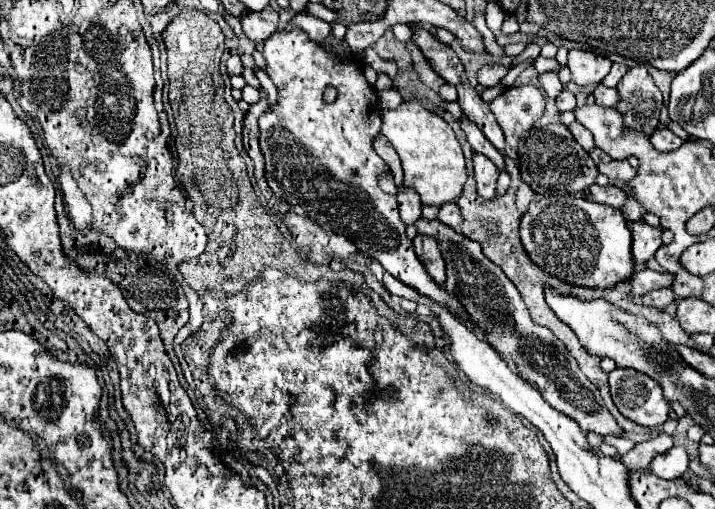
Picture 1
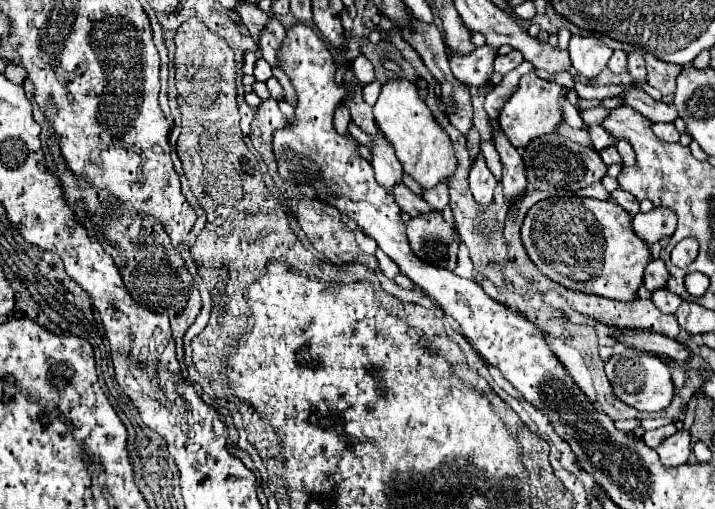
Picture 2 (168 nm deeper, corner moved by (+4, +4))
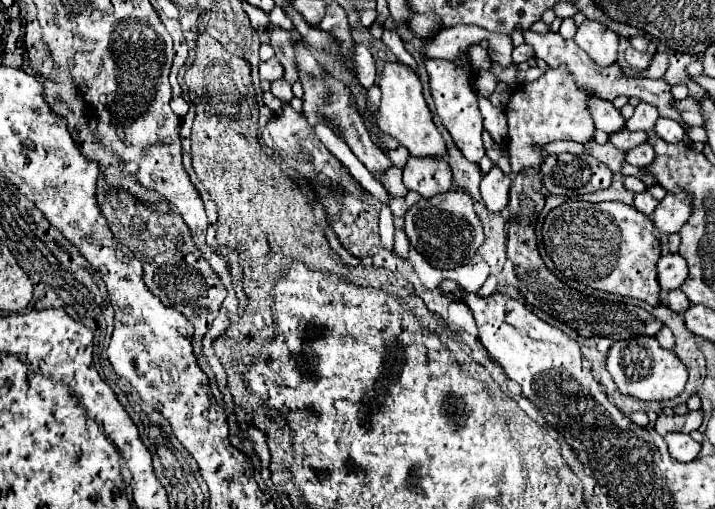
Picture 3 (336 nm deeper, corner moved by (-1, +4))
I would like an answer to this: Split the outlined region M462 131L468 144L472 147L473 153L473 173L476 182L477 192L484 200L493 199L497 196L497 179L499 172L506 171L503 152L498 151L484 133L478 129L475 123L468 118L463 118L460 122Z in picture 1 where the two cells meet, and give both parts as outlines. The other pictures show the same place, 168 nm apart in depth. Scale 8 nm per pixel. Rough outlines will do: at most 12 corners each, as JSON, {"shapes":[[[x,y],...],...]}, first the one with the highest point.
{"shapes":[[[475,123],[460,125],[472,150],[506,171],[503,152],[486,139]],[[473,153],[477,192],[484,200],[497,196],[499,170],[484,154]]]}

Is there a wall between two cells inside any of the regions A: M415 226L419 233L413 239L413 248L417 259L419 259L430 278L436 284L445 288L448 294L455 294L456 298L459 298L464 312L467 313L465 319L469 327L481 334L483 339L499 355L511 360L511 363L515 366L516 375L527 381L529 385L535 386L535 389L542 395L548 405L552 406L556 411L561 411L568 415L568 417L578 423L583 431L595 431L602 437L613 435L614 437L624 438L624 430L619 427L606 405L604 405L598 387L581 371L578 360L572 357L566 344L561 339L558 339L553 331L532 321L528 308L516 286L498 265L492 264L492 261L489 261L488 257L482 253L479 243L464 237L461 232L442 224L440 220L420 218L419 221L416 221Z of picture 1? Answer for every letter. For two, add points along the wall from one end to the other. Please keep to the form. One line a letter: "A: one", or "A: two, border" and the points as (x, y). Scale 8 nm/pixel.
A: two, border (419, 234), (429, 235), (437, 242), (439, 252), (444, 261), (445, 287)

